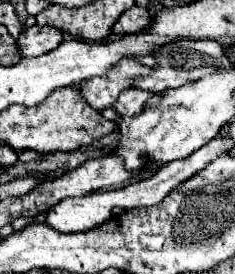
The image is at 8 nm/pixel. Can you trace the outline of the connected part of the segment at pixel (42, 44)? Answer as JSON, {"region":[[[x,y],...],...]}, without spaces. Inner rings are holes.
{"region":[[[32,26],[20,34],[16,40],[18,46],[18,56],[28,56],[36,58],[42,56],[50,50],[54,50],[62,42],[62,30],[60,28],[50,28],[50,26]]]}

